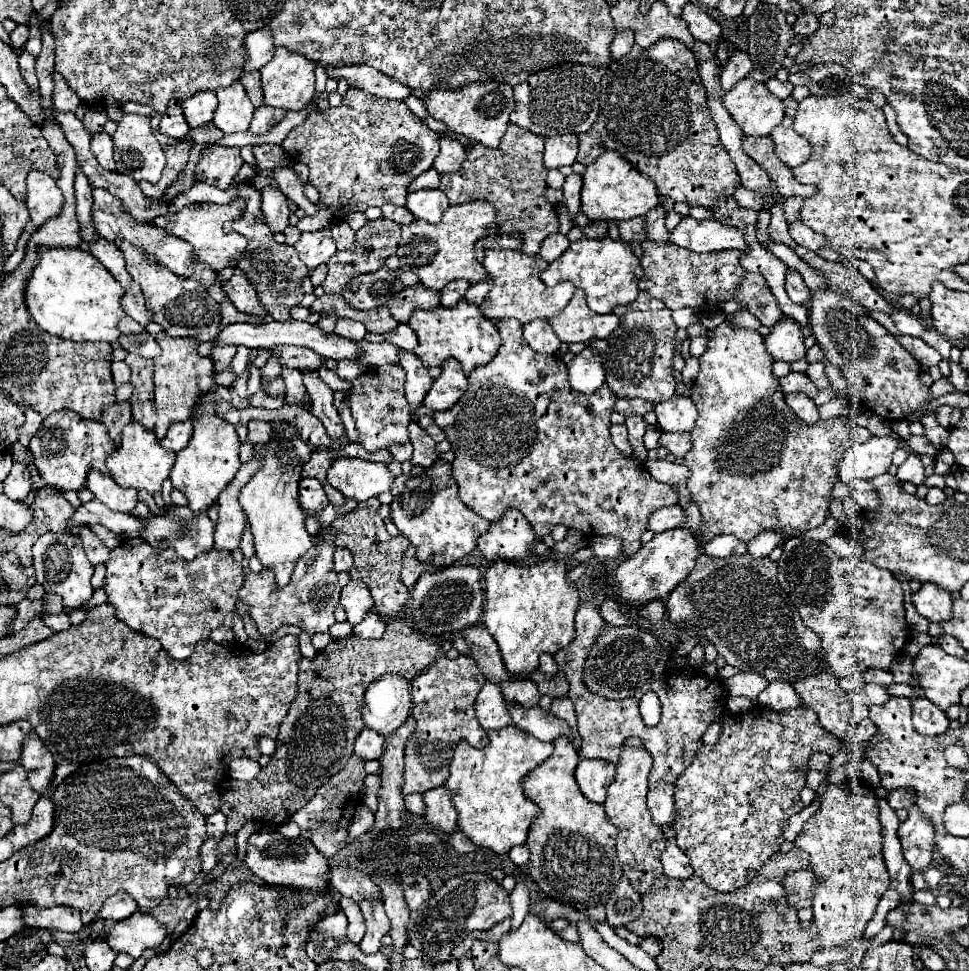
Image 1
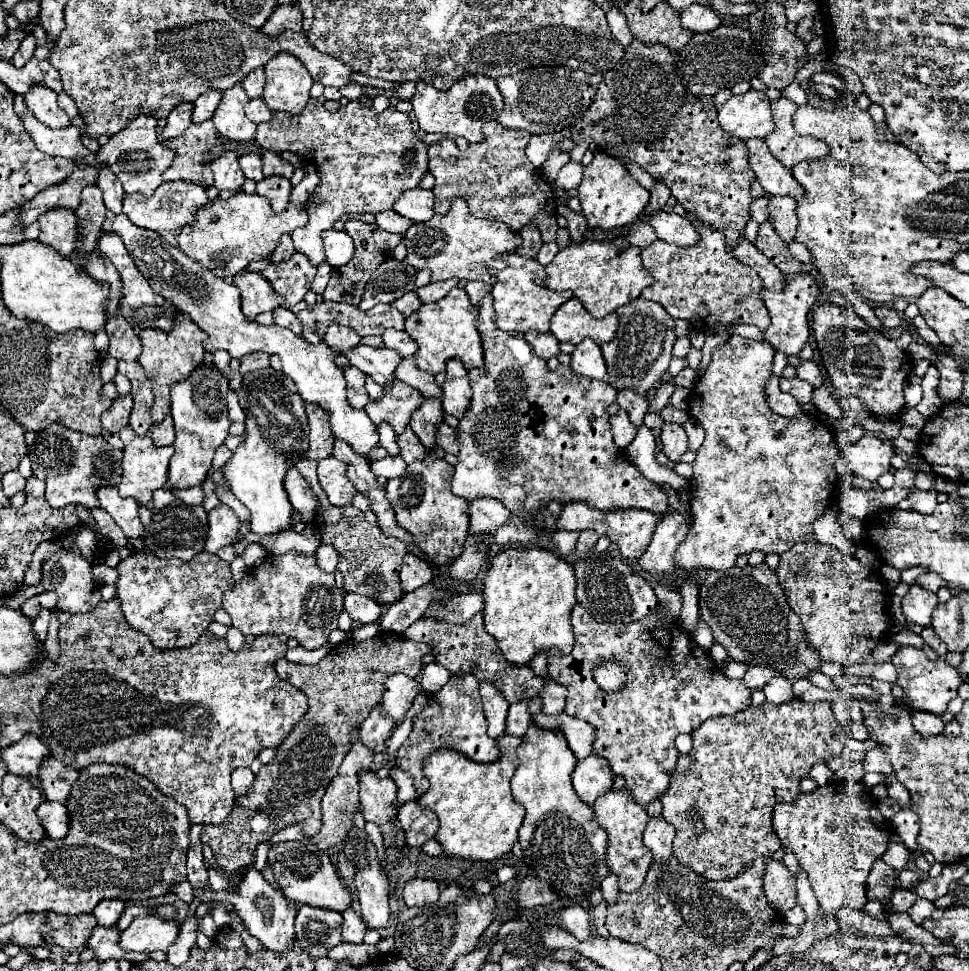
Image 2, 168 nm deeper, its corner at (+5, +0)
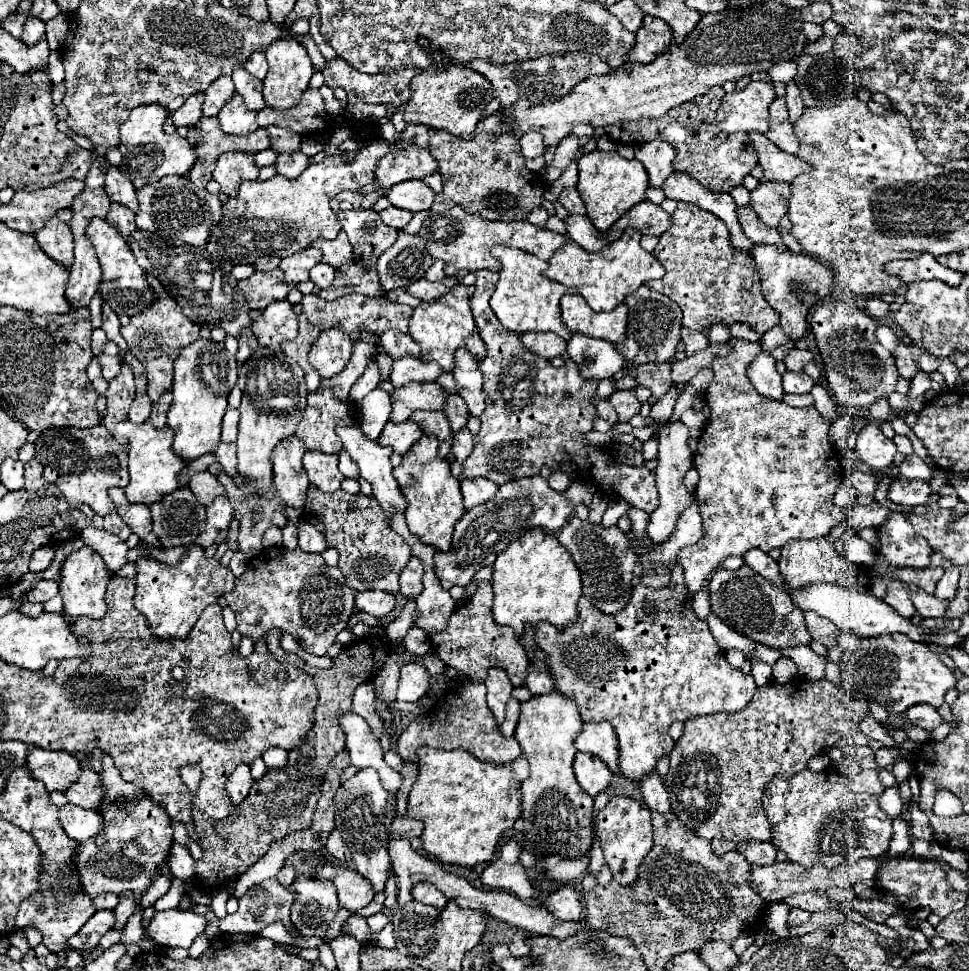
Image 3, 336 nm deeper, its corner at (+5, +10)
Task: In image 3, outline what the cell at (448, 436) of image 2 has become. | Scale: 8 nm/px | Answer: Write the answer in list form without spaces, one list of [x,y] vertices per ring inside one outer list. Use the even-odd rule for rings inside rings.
[[[462,428],[460,432],[454,432],[454,442],[452,442],[452,456],[458,460],[458,462],[464,462],[464,458],[470,456],[472,452],[472,434],[468,428]]]

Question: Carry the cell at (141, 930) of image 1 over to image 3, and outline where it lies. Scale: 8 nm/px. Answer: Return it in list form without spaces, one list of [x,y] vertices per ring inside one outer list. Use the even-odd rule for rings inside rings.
[[[164,910],[164,912],[154,912],[152,920],[146,924],[146,934],[160,946],[166,948],[190,948],[192,940],[204,932],[206,928],[206,918],[196,916],[190,910]]]

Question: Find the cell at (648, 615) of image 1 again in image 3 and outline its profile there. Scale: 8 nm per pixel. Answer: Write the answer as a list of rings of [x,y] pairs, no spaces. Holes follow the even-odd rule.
[[[574,516],[558,534],[560,544],[572,554],[580,576],[582,576],[582,594],[592,600],[592,604],[600,612],[620,612],[628,598],[632,596],[632,584],[634,584],[634,568],[638,564],[638,554],[630,546],[628,536],[620,532],[616,526],[604,528],[602,524],[590,524],[582,522]]]

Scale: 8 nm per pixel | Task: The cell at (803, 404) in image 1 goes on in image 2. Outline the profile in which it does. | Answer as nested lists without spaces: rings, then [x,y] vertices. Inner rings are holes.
[[[770,376],[770,380],[768,380],[766,386],[764,386],[764,394],[766,394],[766,398],[768,398],[768,406],[770,406],[776,414],[780,414],[780,416],[786,416],[786,418],[798,416],[798,414],[802,412],[802,410],[800,410],[800,404],[798,404],[790,394],[784,394],[784,392],[780,390],[778,382],[780,382],[778,376]]]

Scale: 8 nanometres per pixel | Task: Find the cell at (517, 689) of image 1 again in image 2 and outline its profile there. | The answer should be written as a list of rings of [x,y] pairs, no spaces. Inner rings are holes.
[[[528,700],[510,704],[508,718],[506,718],[506,734],[522,736],[530,724],[532,724],[532,716],[528,714]]]

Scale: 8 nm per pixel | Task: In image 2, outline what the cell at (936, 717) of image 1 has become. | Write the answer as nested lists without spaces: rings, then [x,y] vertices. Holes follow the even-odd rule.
[[[912,714],[912,724],[922,736],[938,736],[944,730],[944,722],[936,714]]]

